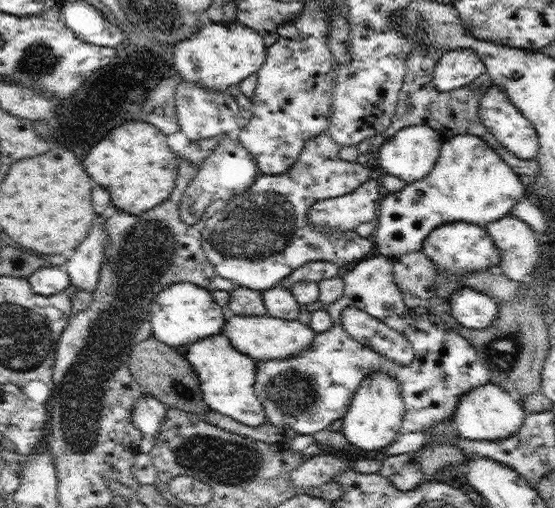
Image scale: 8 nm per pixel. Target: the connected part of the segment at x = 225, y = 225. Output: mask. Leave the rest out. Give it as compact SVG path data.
M328 132L315 135L305 141L299 158L283 174L259 174L249 189L227 201L225 209L219 211L207 221L201 232L203 254L211 262L217 274L239 287L256 291L265 291L274 287L285 276L309 262L328 261L337 267L350 262L359 262L376 254L373 238L357 240L357 244L349 240L343 231L319 229L309 225L307 212L315 202L327 198L341 197L357 190L369 179L369 169L365 165L347 162L340 157L340 146Z

